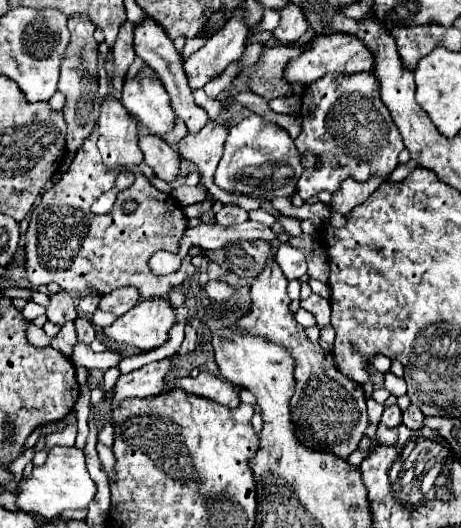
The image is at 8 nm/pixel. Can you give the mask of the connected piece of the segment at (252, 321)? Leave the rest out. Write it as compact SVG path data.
M270 259L266 269L256 277L256 281L250 287L252 299L250 313L236 319L230 327L240 333L280 343L284 349L288 349L288 353L296 363L294 367L296 393L292 395L290 401L290 415L298 441L314 451L328 451L336 457L346 459L350 453L356 451L364 431L370 425L364 391L358 383L352 383L352 379L344 377L338 371L332 359L332 349L308 341L304 327L296 323L294 313L290 311L290 297L286 285L288 279L284 277L282 269L276 265L276 261Z

